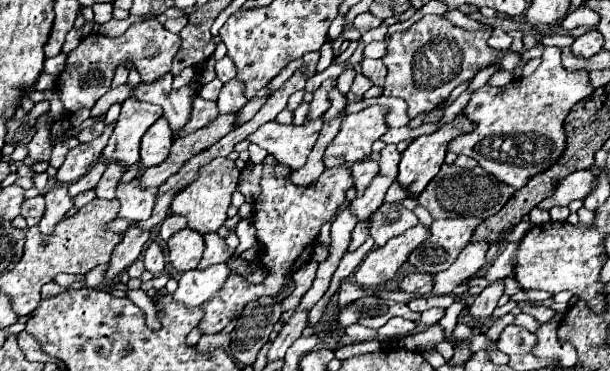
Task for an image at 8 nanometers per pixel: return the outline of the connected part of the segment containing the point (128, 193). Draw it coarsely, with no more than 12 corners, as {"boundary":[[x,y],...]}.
{"boundary":[[138,179],[120,183],[118,217],[132,223],[148,219],[156,189],[142,189]]}

